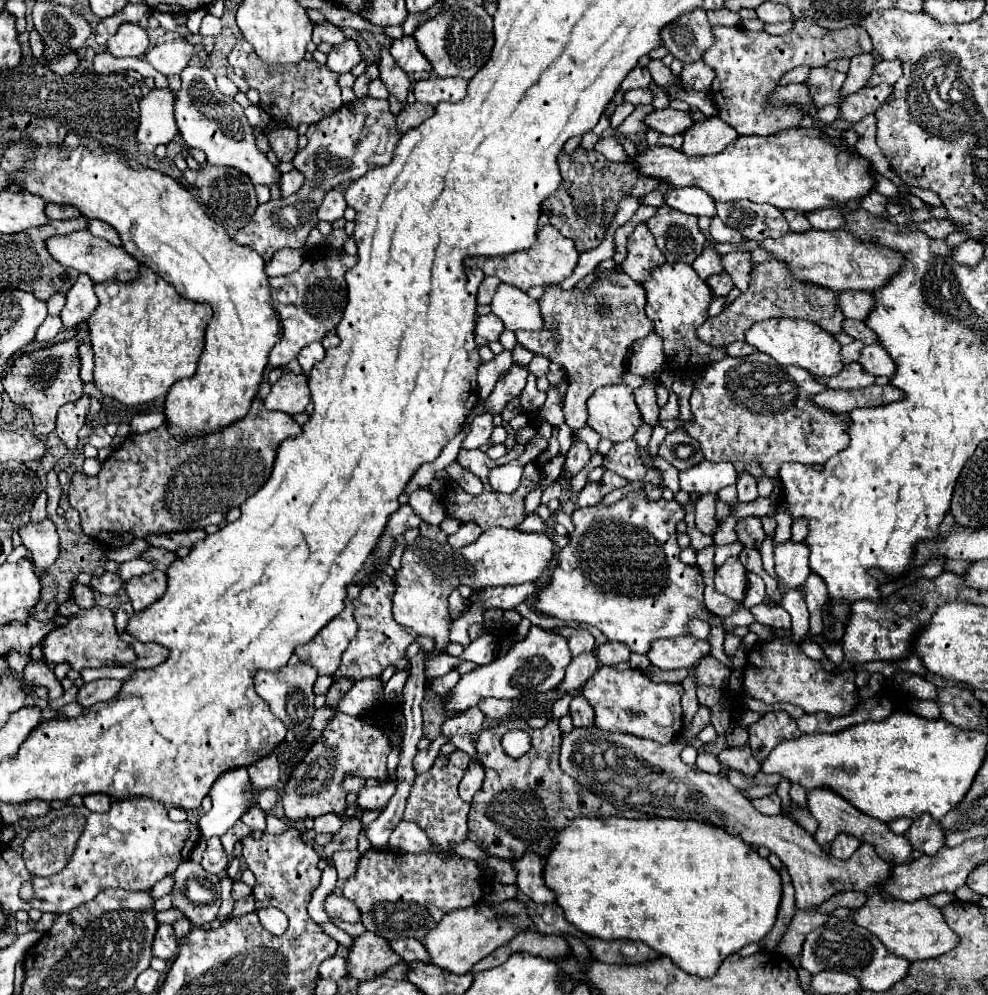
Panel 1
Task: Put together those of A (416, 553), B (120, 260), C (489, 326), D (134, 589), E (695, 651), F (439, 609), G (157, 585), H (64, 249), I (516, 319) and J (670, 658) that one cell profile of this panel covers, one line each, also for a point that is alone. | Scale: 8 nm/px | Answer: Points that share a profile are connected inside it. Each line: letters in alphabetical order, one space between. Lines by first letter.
A F
B H
C
D G
E J
I

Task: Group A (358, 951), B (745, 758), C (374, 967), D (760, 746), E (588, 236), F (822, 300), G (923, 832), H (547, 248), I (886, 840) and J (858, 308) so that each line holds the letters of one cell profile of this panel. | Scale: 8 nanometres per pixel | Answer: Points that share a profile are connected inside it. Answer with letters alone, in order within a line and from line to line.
A C
B
D
E
F
G
H
I
J

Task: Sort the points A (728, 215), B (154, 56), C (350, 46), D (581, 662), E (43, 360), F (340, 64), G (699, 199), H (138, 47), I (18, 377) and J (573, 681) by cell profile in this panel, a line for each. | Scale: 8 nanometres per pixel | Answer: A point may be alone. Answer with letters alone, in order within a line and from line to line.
A
B
C F
D J
E I
G
H

